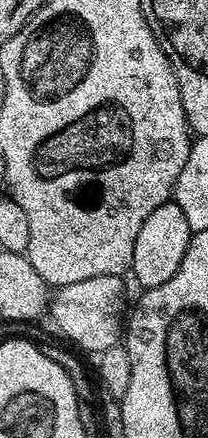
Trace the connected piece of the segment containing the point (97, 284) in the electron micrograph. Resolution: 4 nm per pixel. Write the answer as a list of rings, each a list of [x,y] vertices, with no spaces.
[[[120,275],[93,276],[58,287],[49,300],[49,316],[81,349],[98,354],[120,343],[127,319],[125,281]]]

